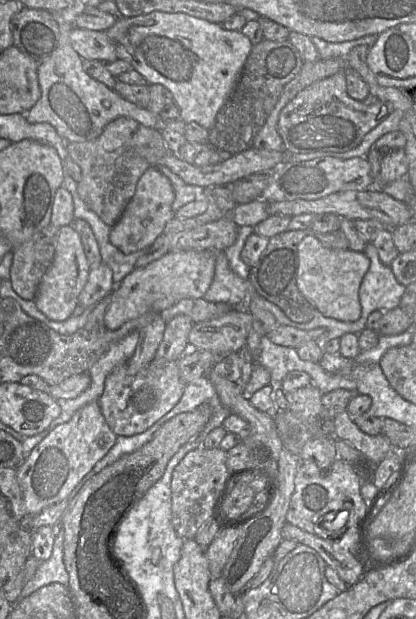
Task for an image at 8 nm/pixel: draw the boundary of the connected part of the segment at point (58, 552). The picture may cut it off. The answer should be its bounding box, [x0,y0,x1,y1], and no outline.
[19,527,69,600]

